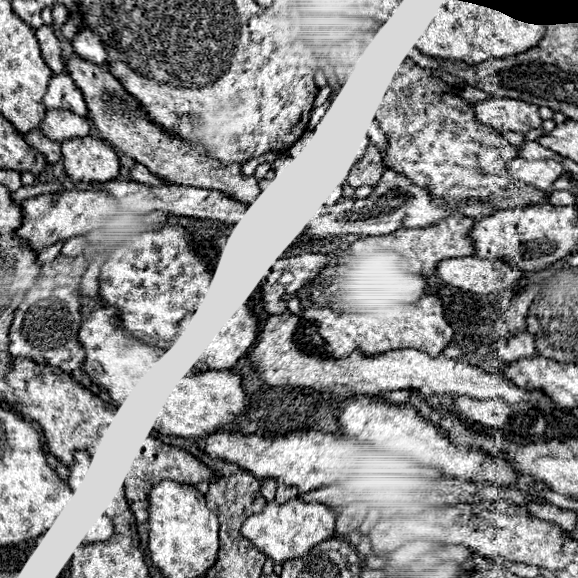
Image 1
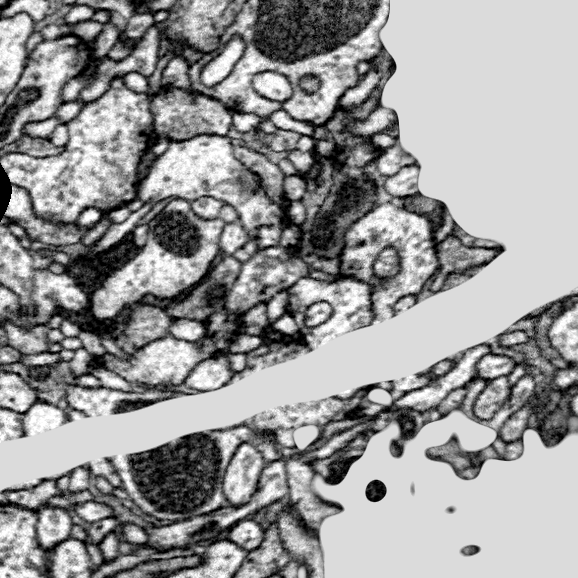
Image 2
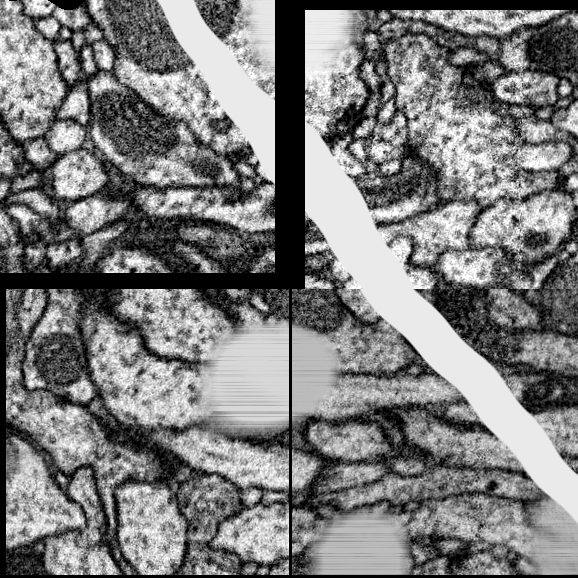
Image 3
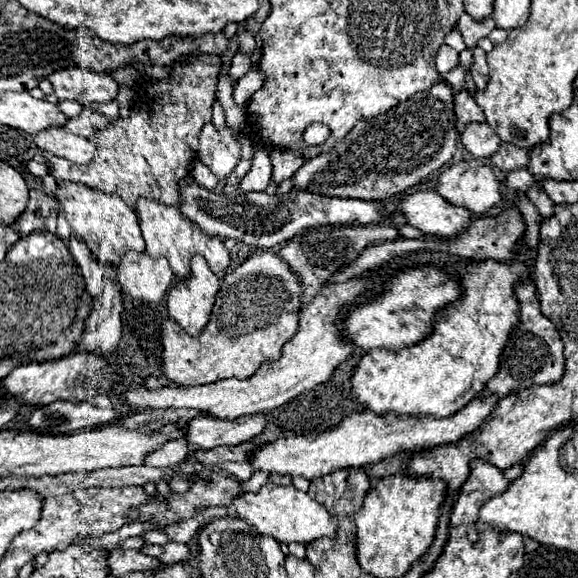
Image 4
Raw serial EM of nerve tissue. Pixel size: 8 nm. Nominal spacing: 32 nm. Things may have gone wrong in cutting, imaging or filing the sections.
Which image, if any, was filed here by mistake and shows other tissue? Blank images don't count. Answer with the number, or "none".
2

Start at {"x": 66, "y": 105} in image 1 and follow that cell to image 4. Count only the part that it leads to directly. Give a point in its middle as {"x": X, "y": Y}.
{"x": 466, "y": 112}

